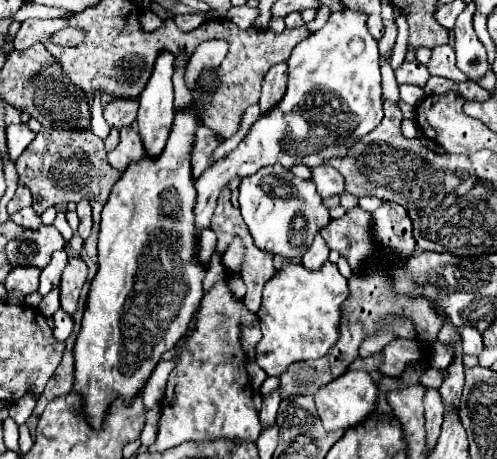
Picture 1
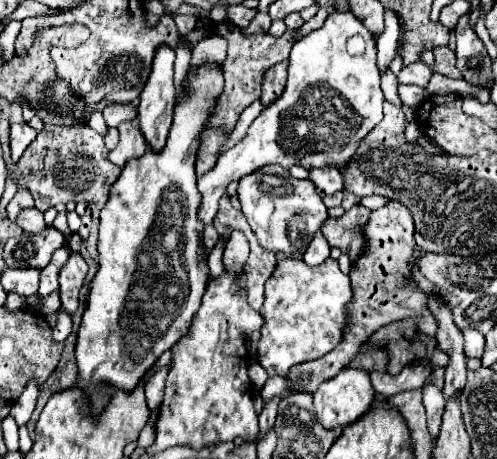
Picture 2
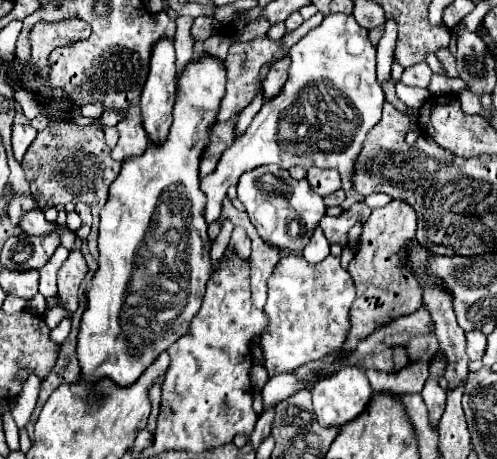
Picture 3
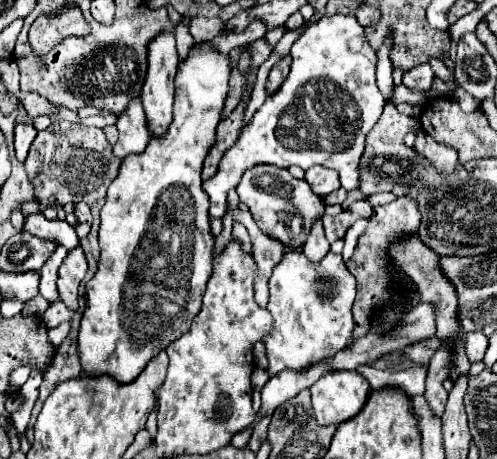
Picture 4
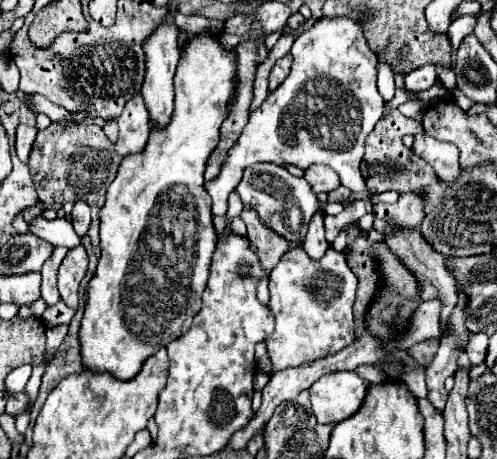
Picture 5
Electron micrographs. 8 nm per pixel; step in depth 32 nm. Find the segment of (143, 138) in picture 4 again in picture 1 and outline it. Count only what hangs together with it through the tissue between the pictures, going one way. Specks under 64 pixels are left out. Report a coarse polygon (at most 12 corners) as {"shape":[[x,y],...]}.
{"shape":[[136,124],[120,128],[120,144],[108,154],[116,170],[144,156]]}

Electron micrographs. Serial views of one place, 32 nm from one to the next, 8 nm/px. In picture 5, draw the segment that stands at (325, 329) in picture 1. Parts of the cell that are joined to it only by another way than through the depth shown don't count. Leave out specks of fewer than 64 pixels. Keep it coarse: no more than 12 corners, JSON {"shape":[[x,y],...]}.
{"shape":[[330,246],[270,272],[274,372],[356,340],[356,276]]}

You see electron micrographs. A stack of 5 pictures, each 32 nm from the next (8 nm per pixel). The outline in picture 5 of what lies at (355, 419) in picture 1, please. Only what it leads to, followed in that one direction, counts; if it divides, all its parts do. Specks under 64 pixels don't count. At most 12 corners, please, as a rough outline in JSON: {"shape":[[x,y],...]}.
{"shape":[[330,372],[310,388],[320,424],[352,416],[368,382]]}

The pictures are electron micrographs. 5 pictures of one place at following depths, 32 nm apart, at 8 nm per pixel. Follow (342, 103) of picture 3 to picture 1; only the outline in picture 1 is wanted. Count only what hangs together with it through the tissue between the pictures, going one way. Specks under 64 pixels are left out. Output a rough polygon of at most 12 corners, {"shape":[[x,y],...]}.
{"shape":[[332,12],[288,88],[196,180],[198,232],[232,178],[316,168],[380,124],[366,16]]}

